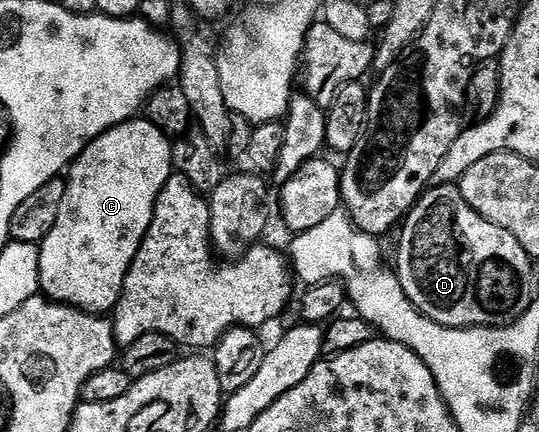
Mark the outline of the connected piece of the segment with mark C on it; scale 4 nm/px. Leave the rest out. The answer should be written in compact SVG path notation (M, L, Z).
M136 118L126 120L123 124L118 124L109 129L105 134L101 134L97 139L88 144L87 149L75 159L75 163L70 165L69 173L66 177L67 189L65 190L65 202L61 202L61 214L57 214L57 222L53 222L53 230L43 239L39 250L39 286L42 295L49 300L54 300L56 304L69 304L73 308L82 308L85 312L96 314L107 314L115 309L117 302L123 293L125 278L133 258L137 258L137 250L141 242L147 237L149 226L153 222L153 210L165 182L173 174L171 163L172 137L157 127L154 122L146 118Z

